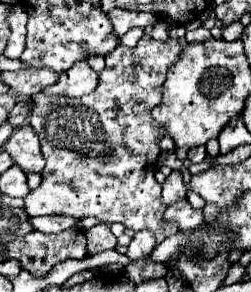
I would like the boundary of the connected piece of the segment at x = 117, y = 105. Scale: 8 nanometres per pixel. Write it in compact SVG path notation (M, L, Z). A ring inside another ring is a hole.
M144 35L142 39L146 39L146 41L140 41L140 43L138 43L136 47L132 47L132 49L130 49L130 47L124 47L124 45L118 45L110 55L106 55L106 67L104 67L104 71L100 73L100 83L98 83L98 87L96 87L92 93L88 93L88 95L80 97L80 99L70 99L70 97L46 97L44 93L38 93L38 95L32 97L34 103L36 103L36 107L34 107L32 113L30 113L30 125L34 127L36 135L40 137L42 155L44 155L44 159L46 159L46 167L42 169L42 183L40 183L40 187L34 189L34 191L30 191L28 197L24 199L24 201L26 201L24 209L26 209L26 213L28 213L30 217L38 217L38 215L70 215L70 217L76 217L76 219L96 217L98 221L104 221L104 223L116 223L116 221L118 221L118 223L122 223L122 225L126 225L128 229L134 229L134 231L152 231L154 237L156 237L156 243L162 243L166 237L178 233L176 223L166 223L166 221L162 219L162 215L164 215L164 211L166 211L166 205L162 205L162 201L160 201L162 185L154 179L154 171L148 171L148 169L154 167L156 157L158 157L158 153L160 153L160 147L156 145L156 139L158 139L160 133L158 133L158 127L154 125L154 119L152 119L152 109L154 109L152 105L158 105L158 103L162 101L162 85L164 85L164 81L166 81L166 73L168 73L168 69L180 59L182 49L186 47L186 39L154 41L150 35Z

